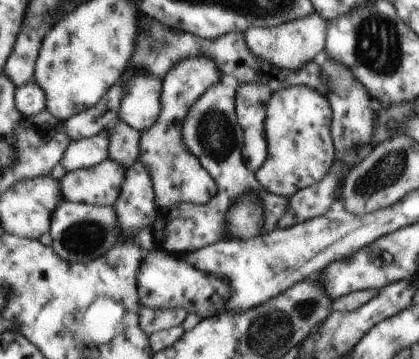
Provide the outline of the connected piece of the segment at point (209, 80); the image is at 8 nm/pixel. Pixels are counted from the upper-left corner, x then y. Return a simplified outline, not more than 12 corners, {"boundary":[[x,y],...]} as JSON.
{"boundary":[[186,58],[163,79],[162,113],[141,132],[160,209],[206,205],[217,180],[183,127],[220,83],[212,58]]}

